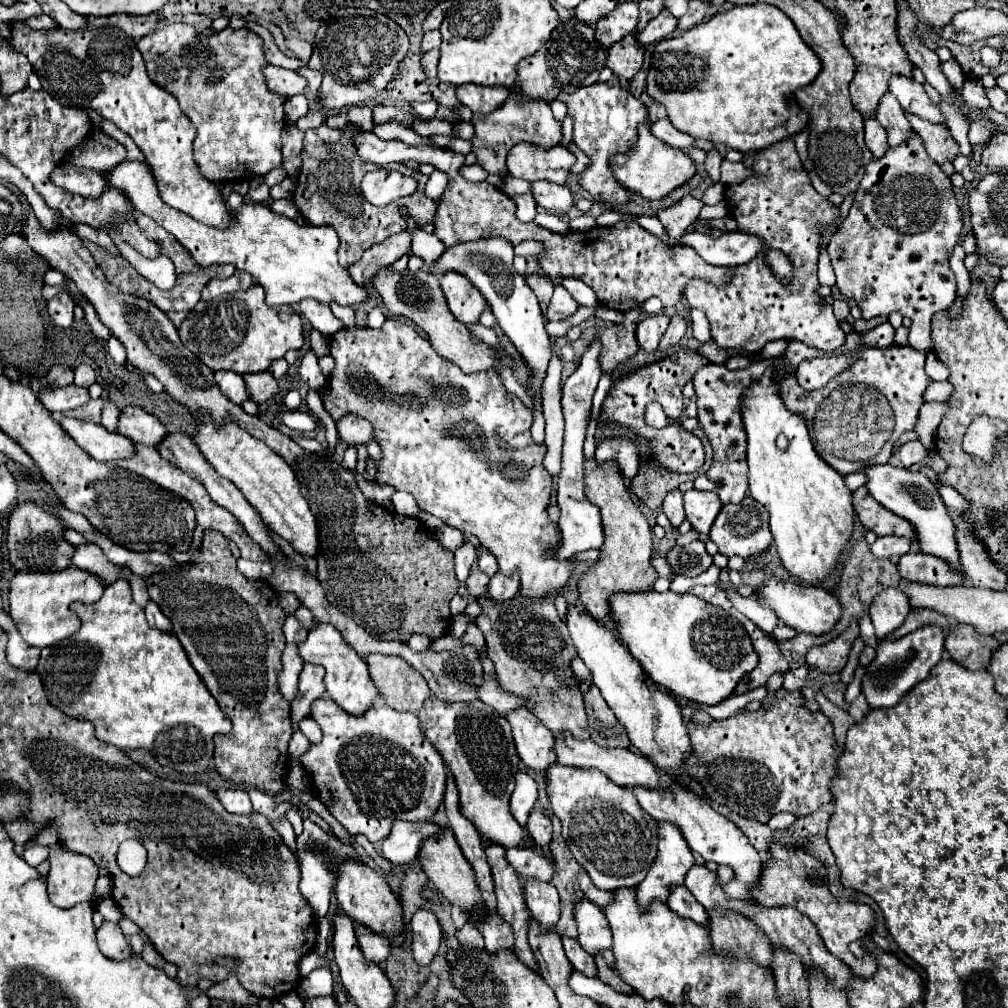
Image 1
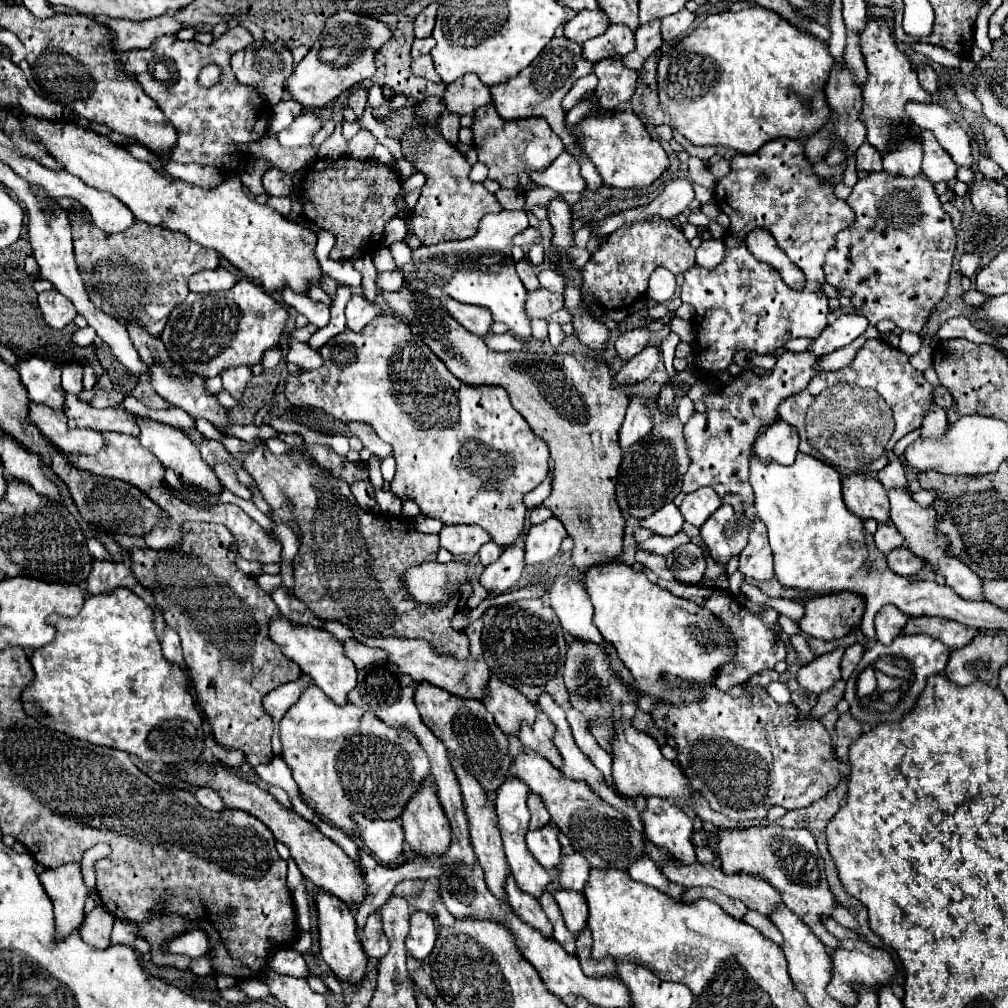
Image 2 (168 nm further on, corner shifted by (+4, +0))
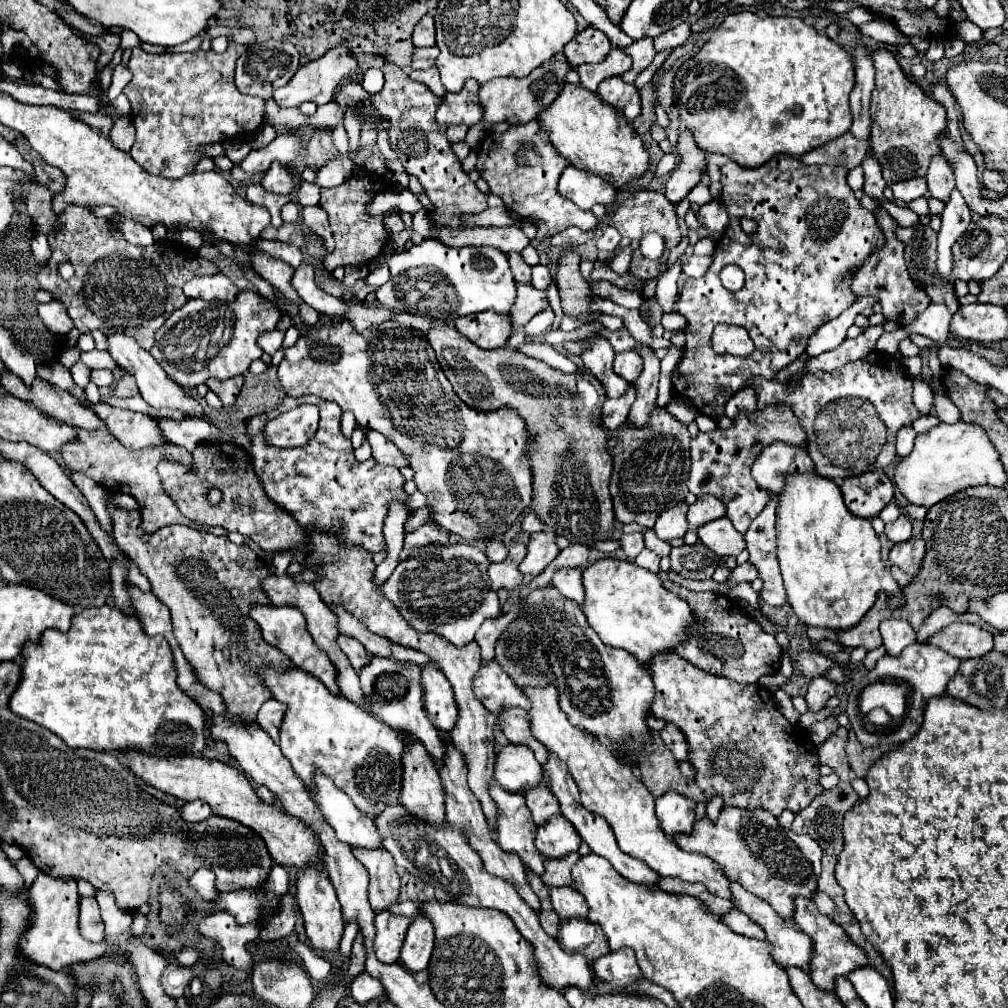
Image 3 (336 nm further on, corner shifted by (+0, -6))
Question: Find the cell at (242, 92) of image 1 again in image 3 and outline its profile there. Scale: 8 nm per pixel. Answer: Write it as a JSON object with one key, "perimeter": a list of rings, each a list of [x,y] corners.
{"perimeter":[[[229,41],[225,53],[199,49],[179,55],[149,55],[139,47],[133,49],[129,59],[133,79],[123,93],[131,101],[133,125],[137,129],[131,157],[143,169],[163,177],[183,177],[193,173],[201,159],[197,153],[199,145],[249,135],[265,125],[265,101],[241,95],[235,89],[233,69],[239,57],[241,47],[235,41]]]}

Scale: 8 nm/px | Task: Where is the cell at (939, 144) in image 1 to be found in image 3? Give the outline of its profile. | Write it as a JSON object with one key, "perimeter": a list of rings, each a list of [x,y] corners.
{"perimeter":[[[943,155],[933,157],[931,169],[927,173],[927,187],[929,187],[931,197],[935,197],[943,203],[949,201],[949,193],[955,189],[955,179],[953,179],[953,171],[949,169]]]}

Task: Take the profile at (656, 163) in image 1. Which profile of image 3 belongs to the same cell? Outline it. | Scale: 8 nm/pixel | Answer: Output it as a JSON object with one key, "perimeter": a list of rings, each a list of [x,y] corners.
{"perimeter":[[[563,83],[555,101],[539,113],[537,121],[549,133],[549,141],[553,143],[553,147],[565,159],[569,159],[571,165],[603,177],[617,189],[647,171],[649,155],[641,139],[625,121],[623,113],[615,111],[611,105],[601,101],[597,93],[591,93],[581,85]]]}

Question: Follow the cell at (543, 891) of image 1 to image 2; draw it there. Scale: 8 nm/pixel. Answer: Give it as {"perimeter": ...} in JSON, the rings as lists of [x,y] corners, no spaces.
{"perimeter":[[[507,779],[507,783],[503,783],[503,787],[499,787],[497,797],[495,797],[495,807],[497,807],[497,817],[499,817],[499,829],[501,829],[501,837],[503,837],[503,845],[505,845],[505,855],[507,855],[507,863],[511,867],[511,873],[517,881],[517,887],[525,893],[529,893],[535,899],[541,899],[543,891],[547,889],[547,885],[551,883],[551,873],[543,867],[539,867],[539,863],[535,863],[535,859],[531,859],[531,853],[527,851],[525,845],[525,835],[529,831],[529,809],[527,809],[527,795],[529,795],[529,787],[519,781],[519,779]]]}

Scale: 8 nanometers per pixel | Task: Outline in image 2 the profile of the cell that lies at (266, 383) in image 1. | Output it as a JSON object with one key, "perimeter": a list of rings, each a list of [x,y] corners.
{"perimeter":[[[235,367],[231,371],[223,371],[221,373],[223,389],[227,389],[235,399],[241,399],[251,377],[253,377],[253,373],[251,373],[249,367]]]}

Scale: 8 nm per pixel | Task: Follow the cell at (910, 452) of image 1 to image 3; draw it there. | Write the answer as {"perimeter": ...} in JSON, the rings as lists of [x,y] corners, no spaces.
{"perimeter":[[[957,421],[953,425],[941,423],[925,433],[919,433],[913,451],[897,461],[893,481],[909,503],[929,509],[945,497],[969,487],[1003,487],[1007,483],[1007,473],[985,429],[979,425],[969,425],[965,421]]]}

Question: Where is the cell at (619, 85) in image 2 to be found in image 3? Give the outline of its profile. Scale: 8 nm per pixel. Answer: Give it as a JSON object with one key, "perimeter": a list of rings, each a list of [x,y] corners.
{"perimeter":[[[611,77],[611,81],[603,81],[597,93],[599,97],[603,97],[603,101],[621,111],[629,123],[633,123],[633,119],[641,111],[639,91],[633,85],[627,85],[621,77]]]}

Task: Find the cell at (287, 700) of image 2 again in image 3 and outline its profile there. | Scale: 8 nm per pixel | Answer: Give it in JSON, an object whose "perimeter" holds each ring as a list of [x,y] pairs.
{"perimeter":[[[265,701],[261,709],[257,711],[257,723],[271,735],[271,739],[277,743],[279,741],[279,725],[283,719],[283,705],[277,701]]]}

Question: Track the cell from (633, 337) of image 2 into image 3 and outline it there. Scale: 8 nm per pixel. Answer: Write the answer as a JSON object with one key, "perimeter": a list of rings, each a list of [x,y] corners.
{"perimeter":[[[625,351],[625,353],[617,353],[615,355],[615,361],[613,361],[613,371],[627,379],[629,383],[633,383],[639,373],[643,369],[643,359],[637,355],[637,353],[631,353],[631,351]]]}

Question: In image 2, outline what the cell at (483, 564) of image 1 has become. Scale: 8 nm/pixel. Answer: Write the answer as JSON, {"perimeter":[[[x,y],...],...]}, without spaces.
{"perimeter":[[[489,541],[489,543],[485,543],[485,545],[481,547],[481,551],[479,551],[479,561],[481,561],[483,567],[487,567],[487,565],[491,565],[493,561],[497,561],[499,555],[501,555],[501,549],[495,547],[495,545]]]}

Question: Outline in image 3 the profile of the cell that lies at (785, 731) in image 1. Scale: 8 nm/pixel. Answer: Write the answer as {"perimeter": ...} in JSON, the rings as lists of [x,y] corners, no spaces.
{"perimeter":[[[675,651],[655,655],[649,671],[655,683],[655,699],[649,713],[665,719],[667,723],[675,723],[685,733],[689,741],[689,761],[697,771],[695,783],[705,791],[707,799],[721,795],[725,799],[725,807],[763,807],[773,815],[781,815],[785,809],[799,813],[823,791],[819,787],[817,747],[809,741],[805,729],[791,725],[779,713],[769,689],[759,683],[739,685],[735,681],[703,673]]]}

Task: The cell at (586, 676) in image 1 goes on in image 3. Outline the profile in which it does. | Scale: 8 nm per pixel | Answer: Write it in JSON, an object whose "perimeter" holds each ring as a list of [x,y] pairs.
{"perimeter":[[[667,791],[657,799],[657,817],[667,837],[677,833],[691,833],[695,823],[695,801],[675,791]]]}

